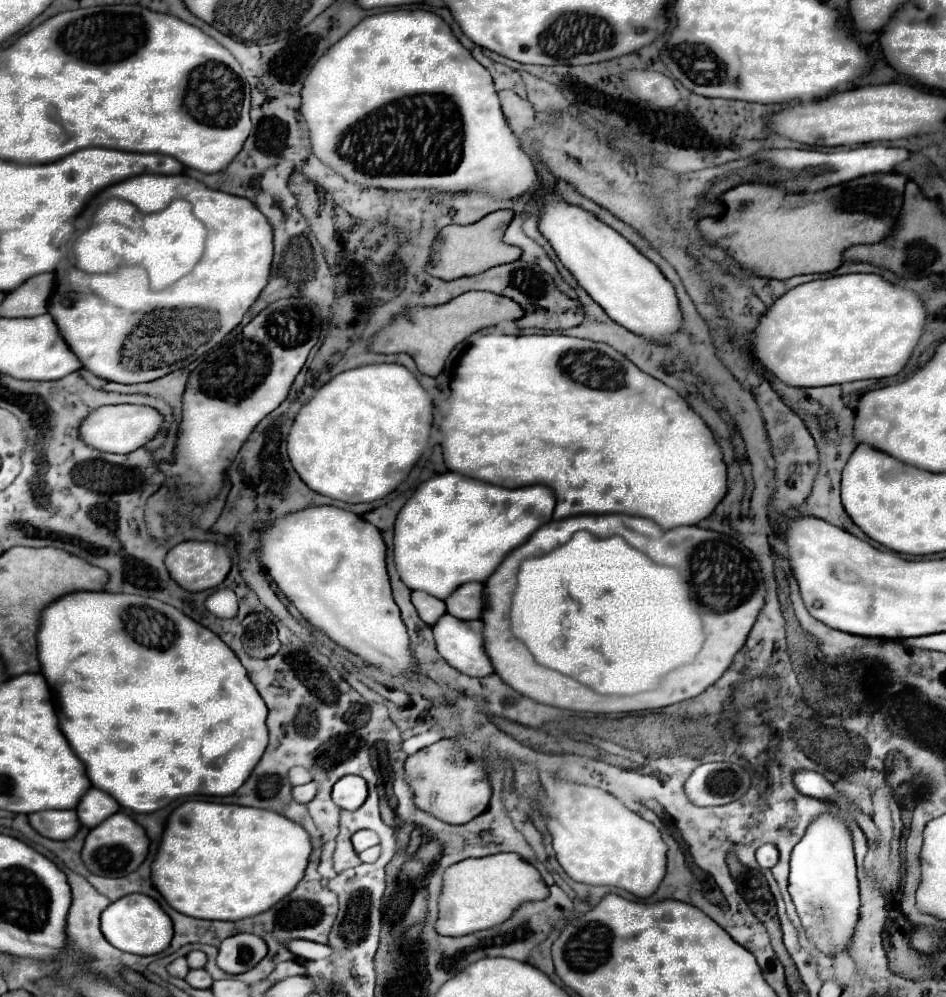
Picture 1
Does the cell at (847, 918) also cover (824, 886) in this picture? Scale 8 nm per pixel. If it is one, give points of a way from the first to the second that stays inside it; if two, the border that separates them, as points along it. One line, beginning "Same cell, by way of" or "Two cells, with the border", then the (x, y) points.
Same cell, by way of (837, 904)

